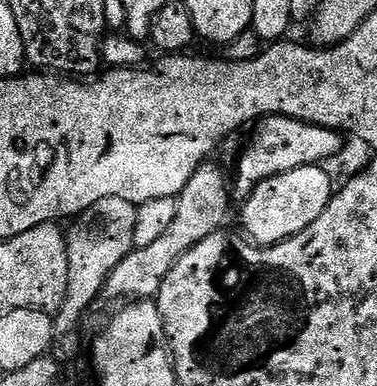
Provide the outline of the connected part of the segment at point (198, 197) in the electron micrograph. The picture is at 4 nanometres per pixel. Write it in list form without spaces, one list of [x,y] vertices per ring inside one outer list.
[[[204,162],[199,170],[189,178],[185,190],[177,197],[177,218],[169,225],[168,232],[157,238],[149,246],[134,247],[131,253],[109,274],[107,284],[102,290],[102,299],[123,300],[119,302],[138,302],[158,297],[165,274],[197,242],[209,238],[209,234],[220,231],[227,220],[231,208],[233,192],[229,187],[229,176],[212,162]]]

